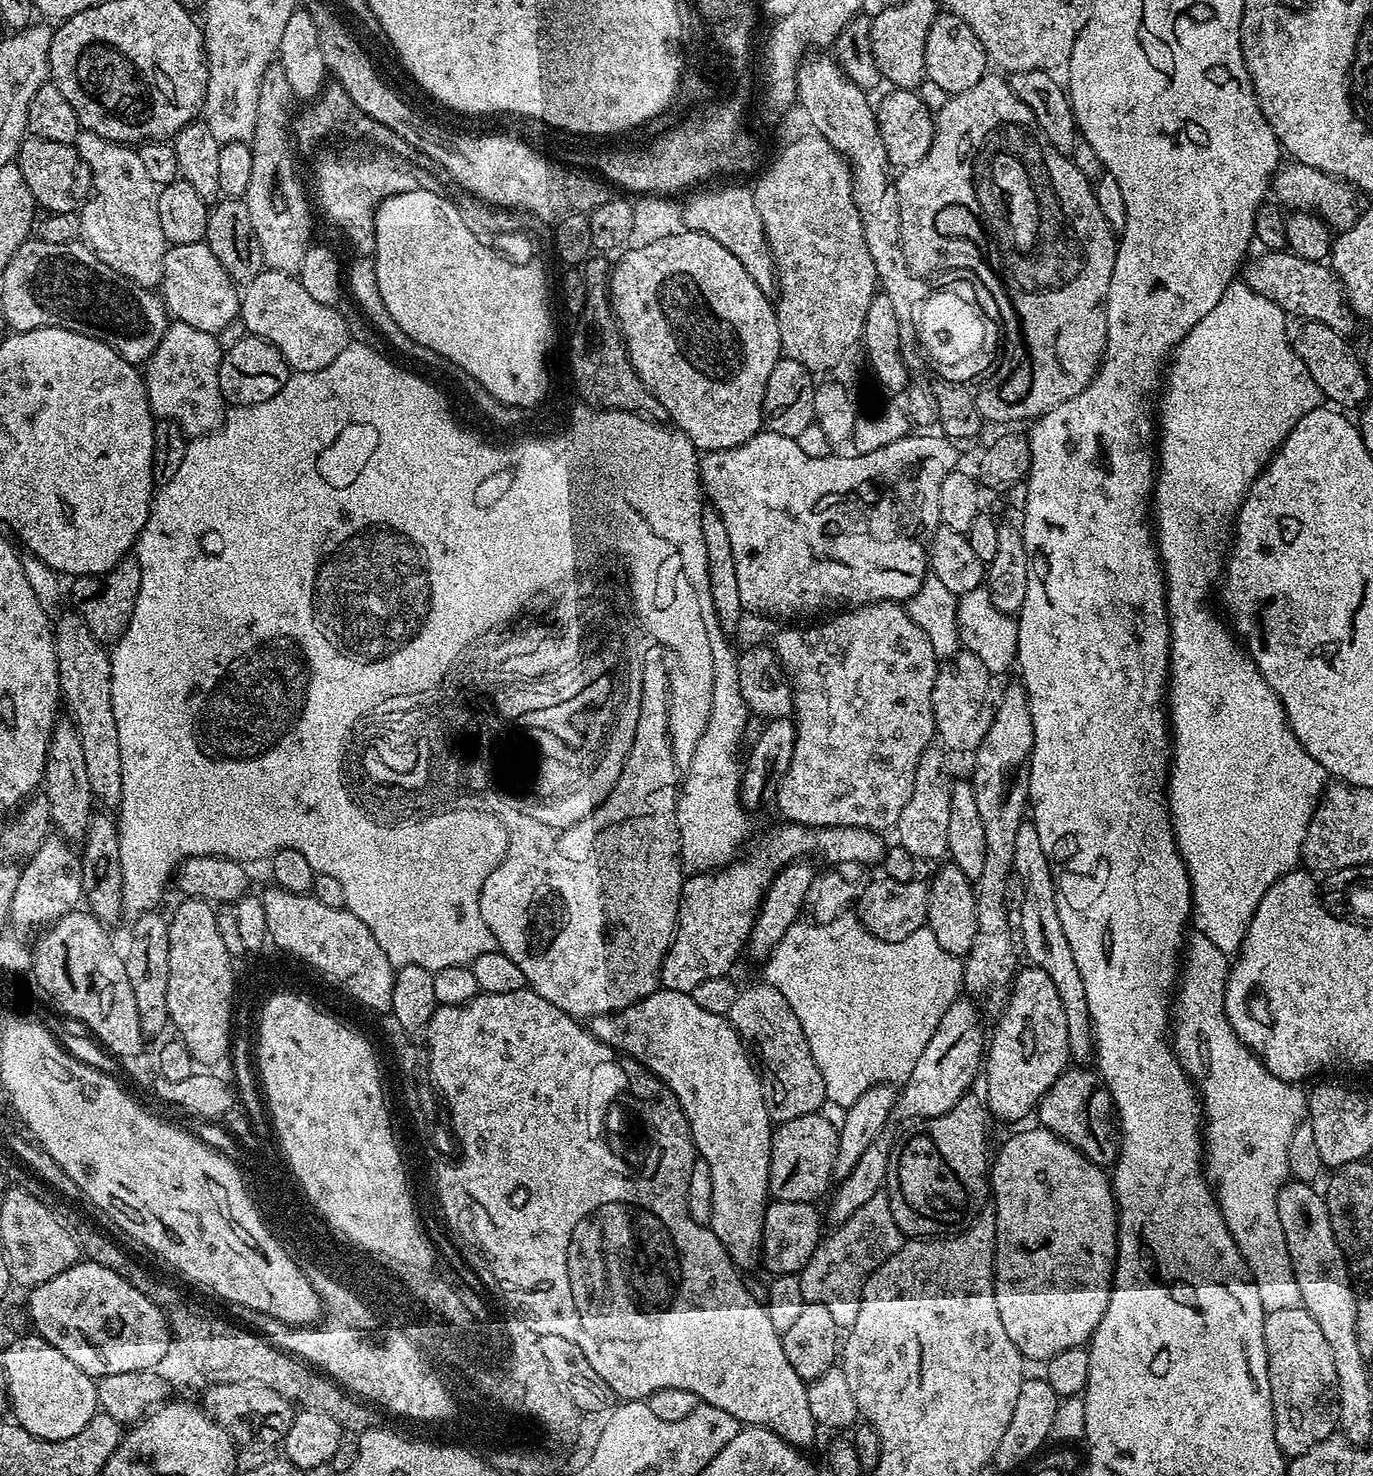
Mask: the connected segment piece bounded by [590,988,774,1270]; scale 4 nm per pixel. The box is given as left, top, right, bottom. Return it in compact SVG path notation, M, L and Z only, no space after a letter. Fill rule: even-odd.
M669 988L654 991L620 1012L594 1016L590 1020L590 1031L606 1046L636 1059L678 1098L688 1119L699 1159L710 1166L710 1178L714 1182L714 1210L710 1225L712 1233L718 1242L722 1242L737 1269L757 1267L760 1239L764 1233L764 1210L770 1203L768 1175L774 1121L766 1092L764 1096L760 1080L752 1069L753 1057L744 1041L725 1017L710 1014L710 1010L702 1010L702 1006L694 1002L691 994L675 992Z

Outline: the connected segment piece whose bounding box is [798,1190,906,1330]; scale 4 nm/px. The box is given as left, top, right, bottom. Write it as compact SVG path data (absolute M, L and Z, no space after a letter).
M884 1190L874 1194L874 1198L868 1199L860 1209L854 1210L854 1214L850 1214L850 1218L846 1218L844 1224L833 1227L831 1231L832 1233L829 1236L827 1233L821 1239L820 1245L814 1250L814 1254L810 1254L810 1262L806 1262L806 1266L798 1275L805 1301L809 1304L826 1306L826 1310L830 1310L830 1315L834 1317L837 1328L847 1330L854 1326L854 1318L858 1318L858 1306L862 1298L862 1290L866 1286L870 1274L874 1274L874 1270L878 1270L878 1266L882 1266L902 1247L906 1242L906 1237L901 1232L898 1222L894 1222L888 1193Z

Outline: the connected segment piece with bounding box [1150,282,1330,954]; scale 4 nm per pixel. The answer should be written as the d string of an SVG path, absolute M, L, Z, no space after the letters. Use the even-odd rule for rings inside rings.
M1233 282L1226 290L1226 294L1222 294L1222 298L1218 302L1218 306L1214 306L1214 310L1210 310L1210 314L1206 314L1206 318L1202 318L1202 322L1198 322L1198 326L1194 326L1194 330L1190 330L1190 334L1186 334L1186 338L1182 338L1182 342L1176 348L1175 352L1170 357L1170 363L1166 368L1166 379L1162 384L1162 393L1164 397L1159 397L1158 400L1158 471L1156 474L1156 482L1152 490L1152 499L1150 501L1151 511L1154 513L1154 539L1156 542L1156 550L1160 553L1160 563L1164 566L1164 582L1166 585L1166 595L1168 597L1168 623L1172 625L1172 649L1170 650L1170 658L1168 659L1168 691L1166 693L1166 711L1170 721L1170 739L1172 741L1172 750L1170 753L1170 767L1168 770L1168 812L1172 815L1172 829L1176 835L1176 845L1180 851L1182 862L1188 871L1188 877L1192 883L1192 910L1190 917L1191 923L1194 925L1195 931L1201 932L1210 938L1218 950L1229 954L1239 953L1242 942L1246 938L1246 930L1250 926L1250 918L1254 918L1254 910L1258 910L1258 902L1262 902L1262 894L1266 894L1266 890L1270 890L1270 886L1274 886L1274 882L1278 882L1278 878L1282 878L1286 873L1293 871L1301 863L1300 851L1302 850L1302 842L1306 838L1306 830L1308 824L1312 820L1316 808L1319 806L1323 797L1326 785L1329 783L1330 777L1328 772L1321 764L1314 758L1310 758L1310 754L1306 754L1306 750L1298 742L1298 738L1292 732L1291 726L1288 724L1288 716L1284 713L1282 702L1278 698L1278 694L1274 694L1272 687L1266 682L1266 678L1258 670L1258 666L1248 655L1247 651L1242 647L1241 641L1234 635L1233 629L1227 623L1223 624L1214 613L1208 609L1208 591L1212 588L1212 583L1219 581L1222 576L1222 565L1226 560L1226 553L1230 548L1230 533L1234 528L1234 521L1240 513L1240 507L1244 502L1244 495L1250 490L1250 486L1260 476L1260 471L1268 467L1268 463L1272 460L1272 456L1280 448L1280 443L1283 442L1290 434L1290 430L1294 430L1294 426L1298 426L1298 422L1302 422L1302 418L1306 418L1306 414L1310 414L1310 410L1321 407L1322 397L1318 390L1318 384L1314 382L1314 378L1310 378L1310 370L1306 370L1306 362L1302 362L1302 358L1298 358L1293 341L1290 339L1290 332L1288 336L1289 317L1284 313L1280 307L1274 302L1270 302L1270 298L1266 298L1262 294L1258 294L1254 290L1250 290L1250 286L1243 282Z

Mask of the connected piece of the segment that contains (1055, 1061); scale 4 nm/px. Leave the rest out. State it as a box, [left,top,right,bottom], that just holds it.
[982,966,1070,1120]

